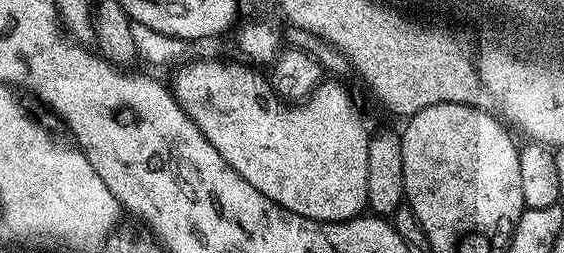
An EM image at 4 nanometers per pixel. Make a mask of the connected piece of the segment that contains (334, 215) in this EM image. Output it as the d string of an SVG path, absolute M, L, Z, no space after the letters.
M197 63L190 71L178 73L175 94L178 103L189 114L191 121L195 121L195 125L201 130L203 137L207 137L207 141L211 141L211 145L215 145L215 149L219 149L219 157L223 157L223 161L227 161L227 165L231 169L235 169L235 173L239 173L239 177L243 177L243 181L251 181L251 185L255 185L255 189L259 189L259 193L271 197L271 201L275 201L283 209L320 223L344 223L347 219L358 218L366 210L369 202L367 197L367 149L371 135L370 132L365 132L365 123L361 120L356 105L339 84L322 82L308 101L302 102L300 105L286 105L271 90L270 82L266 78L264 80L261 76L255 75L243 67L232 67L229 63Z

